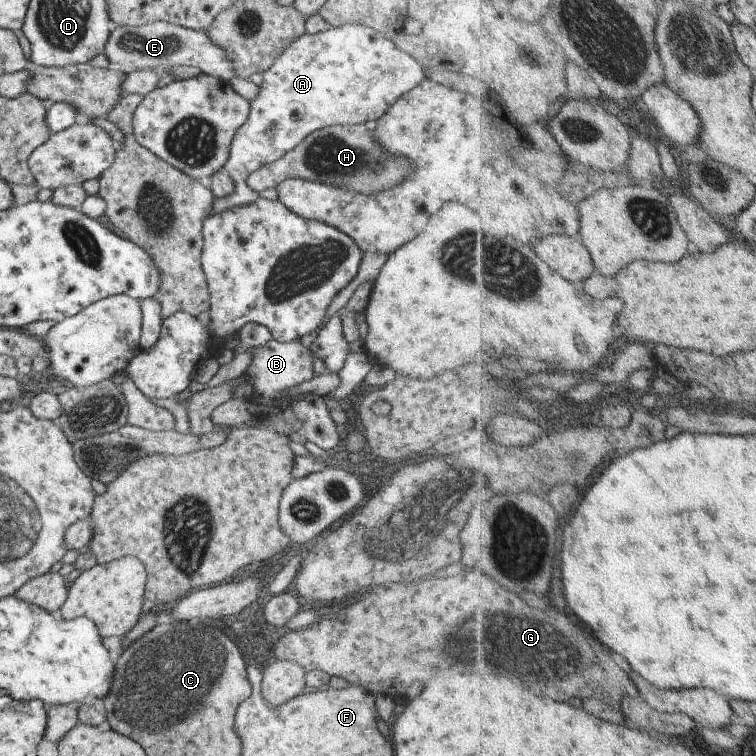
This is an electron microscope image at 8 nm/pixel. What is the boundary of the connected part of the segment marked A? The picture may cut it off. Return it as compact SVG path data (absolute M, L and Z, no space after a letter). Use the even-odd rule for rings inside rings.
M345 24L339 27L330 27L328 30L308 34L303 33L298 39L290 42L285 51L283 51L275 60L274 63L262 74L263 83L259 86L259 92L253 100L249 101L250 111L247 120L235 131L235 136L231 139L228 155L226 161L223 163L222 169L227 172L231 177L233 188L230 195L223 197L222 199L214 199L214 202L208 210L207 216L216 215L243 205L251 204L260 198L258 193L253 192L247 185L248 176L257 170L261 165L267 164L267 162L273 162L277 158L281 158L286 152L289 152L302 138L305 138L311 132L322 129L323 127L330 127L333 125L353 126L363 125L365 122L371 122L372 125L378 118L381 118L386 112L387 108L397 100L400 96L403 96L408 90L411 90L414 86L417 86L423 78L423 72L421 68L417 66L417 62L413 60L407 53L404 53L400 49L397 49L389 38L383 38L378 31L374 31L369 27L363 25L349 25Z

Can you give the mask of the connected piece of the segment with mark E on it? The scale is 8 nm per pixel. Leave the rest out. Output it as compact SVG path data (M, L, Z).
M155 21L140 27L119 25L108 34L104 50L109 64L123 68L126 71L166 70L176 65L198 68L203 74L222 81L233 78L230 59L215 46L201 31L194 31L176 24Z

